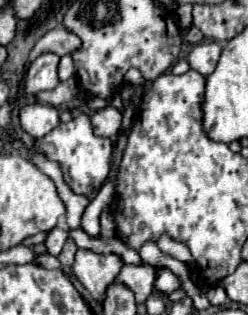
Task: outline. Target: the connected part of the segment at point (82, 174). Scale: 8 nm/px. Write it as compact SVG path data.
M80 114L72 118L70 122L60 122L48 136L34 140L32 148L34 152L44 154L48 160L60 164L66 184L76 194L90 194L92 190L100 188L110 174L112 140L96 136L90 118L86 114Z

